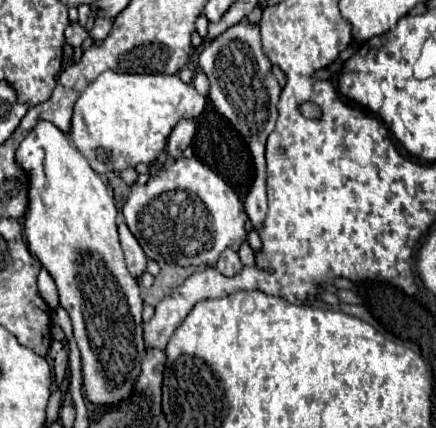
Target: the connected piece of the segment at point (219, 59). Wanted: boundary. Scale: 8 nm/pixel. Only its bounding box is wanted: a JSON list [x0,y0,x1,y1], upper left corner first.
[198,19,280,229]

